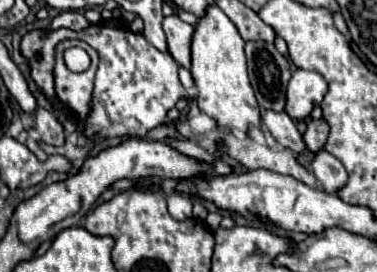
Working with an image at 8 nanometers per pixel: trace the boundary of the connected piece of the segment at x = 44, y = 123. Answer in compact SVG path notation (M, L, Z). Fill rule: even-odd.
M37 110L35 112L35 130L41 134L41 142L51 146L63 146L65 134L63 126L57 122L57 118L49 110Z

